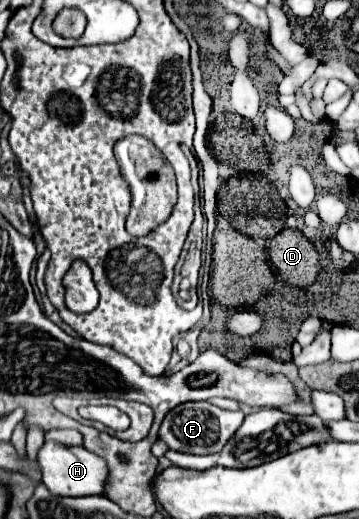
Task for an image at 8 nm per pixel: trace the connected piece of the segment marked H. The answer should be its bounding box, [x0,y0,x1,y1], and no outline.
[38,442,108,496]

